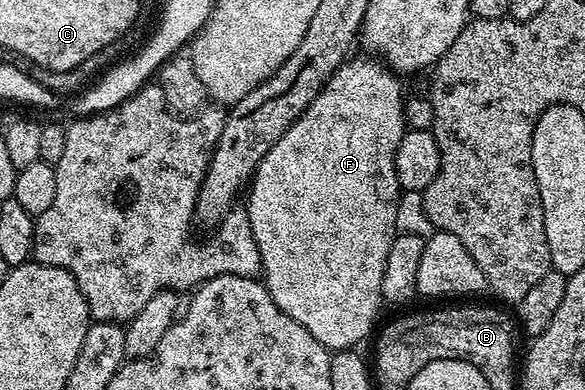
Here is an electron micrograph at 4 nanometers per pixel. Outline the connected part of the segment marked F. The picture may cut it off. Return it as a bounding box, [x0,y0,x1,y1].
[247,58,406,350]

